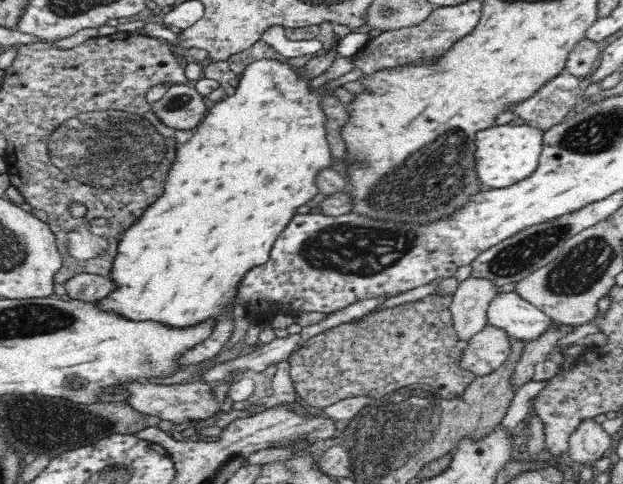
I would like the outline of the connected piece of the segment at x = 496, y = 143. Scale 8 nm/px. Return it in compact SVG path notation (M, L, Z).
M496 125L476 133L475 170L482 187L514 186L534 173L542 153L544 132L526 125Z

